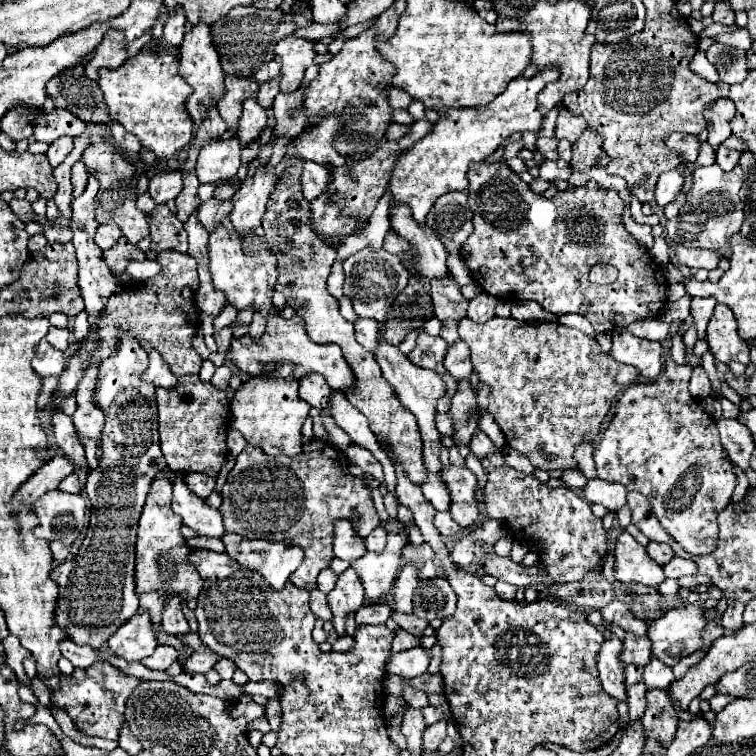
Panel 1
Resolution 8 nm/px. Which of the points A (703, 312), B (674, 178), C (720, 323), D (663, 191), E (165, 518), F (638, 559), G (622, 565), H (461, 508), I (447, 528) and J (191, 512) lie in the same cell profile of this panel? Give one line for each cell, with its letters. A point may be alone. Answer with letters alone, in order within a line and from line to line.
A
B D
C
E
F G
H
I
J

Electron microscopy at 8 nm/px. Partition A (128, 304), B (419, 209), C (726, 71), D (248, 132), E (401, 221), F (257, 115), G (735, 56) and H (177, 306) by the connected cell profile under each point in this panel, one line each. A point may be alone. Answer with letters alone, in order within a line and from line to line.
A H
B
C G
D F
E

